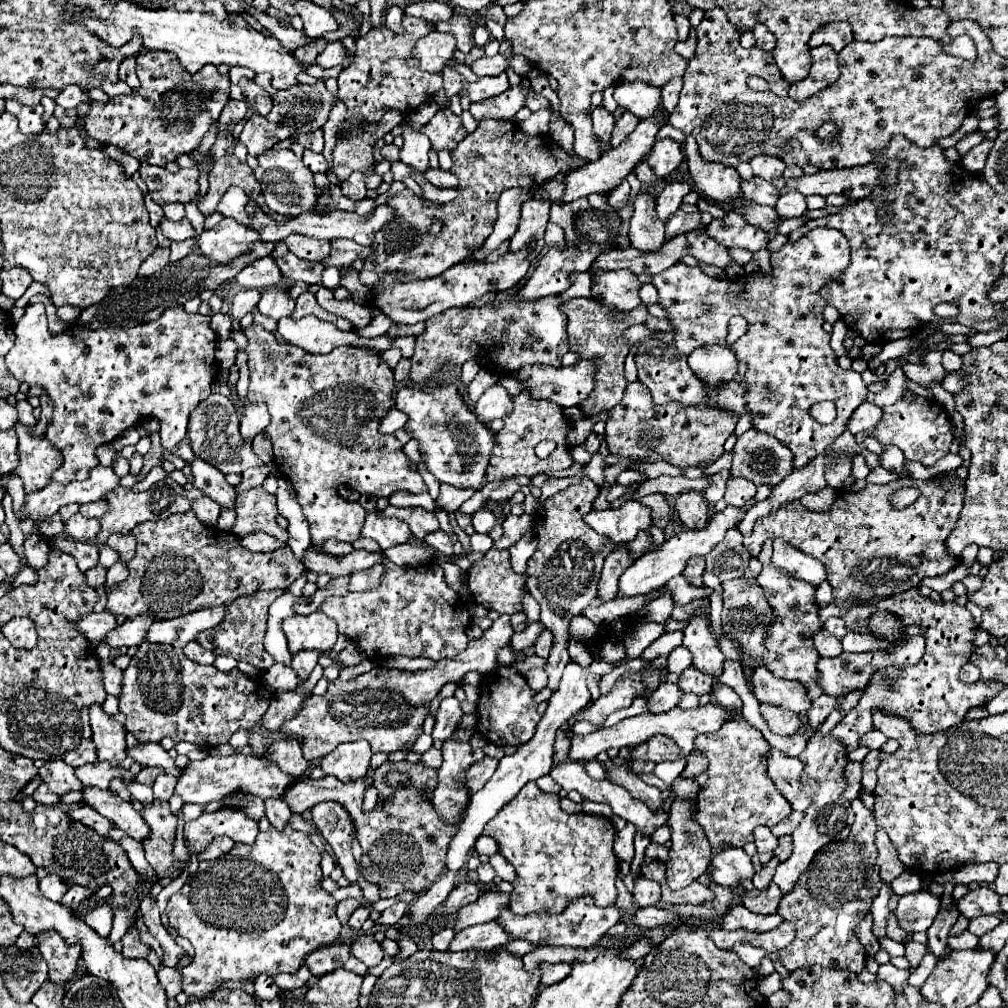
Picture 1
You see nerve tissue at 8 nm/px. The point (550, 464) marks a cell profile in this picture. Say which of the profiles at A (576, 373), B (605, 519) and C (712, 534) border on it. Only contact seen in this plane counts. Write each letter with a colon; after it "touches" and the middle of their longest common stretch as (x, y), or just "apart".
A: touches (544, 398)
B: apart
C: apart

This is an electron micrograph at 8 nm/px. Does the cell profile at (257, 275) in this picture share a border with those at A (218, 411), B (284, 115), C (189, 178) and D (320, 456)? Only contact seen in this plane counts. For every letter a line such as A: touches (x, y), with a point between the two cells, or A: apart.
A: apart
B: apart
C: apart
D: apart

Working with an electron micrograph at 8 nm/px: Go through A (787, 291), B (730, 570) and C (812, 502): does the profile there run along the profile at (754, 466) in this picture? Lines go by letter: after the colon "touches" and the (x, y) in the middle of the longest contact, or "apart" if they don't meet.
A: touches (779, 441)
B: apart
C: apart

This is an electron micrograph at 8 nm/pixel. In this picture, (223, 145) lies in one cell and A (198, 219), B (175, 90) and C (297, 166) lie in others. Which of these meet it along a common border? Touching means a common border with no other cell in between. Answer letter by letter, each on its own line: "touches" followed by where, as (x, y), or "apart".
A: touches (198, 208)
B: touches (221, 110)
C: touches (261, 190)

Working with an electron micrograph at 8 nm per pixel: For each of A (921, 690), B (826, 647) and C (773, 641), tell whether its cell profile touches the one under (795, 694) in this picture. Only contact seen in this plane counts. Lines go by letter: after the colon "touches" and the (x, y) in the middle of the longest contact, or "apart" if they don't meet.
A: apart
B: apart
C: touches (788, 679)

